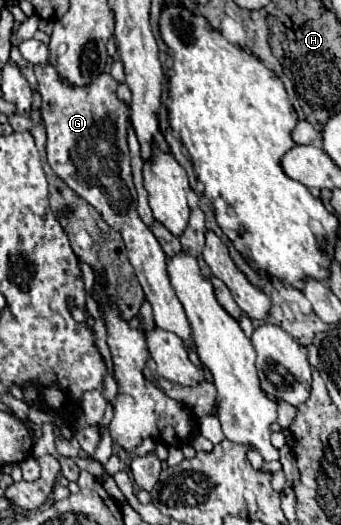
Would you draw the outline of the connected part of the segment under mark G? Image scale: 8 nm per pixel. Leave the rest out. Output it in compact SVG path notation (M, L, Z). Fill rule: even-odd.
M52 63L34 65L34 73L38 79L38 91L42 95L42 119L48 133L46 155L52 171L122 235L128 249L128 259L136 271L146 299L152 305L156 325L182 337L184 345L190 349L192 327L186 319L182 303L176 297L176 291L170 285L166 271L168 257L138 215L138 197L132 183L130 151L126 141L130 111L128 105L116 97L118 83L112 79L112 75L100 73L88 85L70 85L58 75Z

